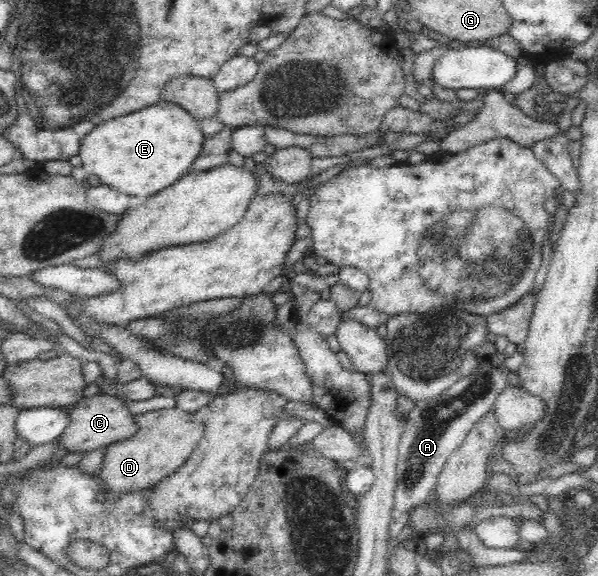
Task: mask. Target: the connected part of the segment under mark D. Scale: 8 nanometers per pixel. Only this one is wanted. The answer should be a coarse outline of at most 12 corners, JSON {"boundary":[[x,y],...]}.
{"boundary":[[177,407],[135,414],[106,446],[103,502],[157,485],[187,462],[203,423]]}

